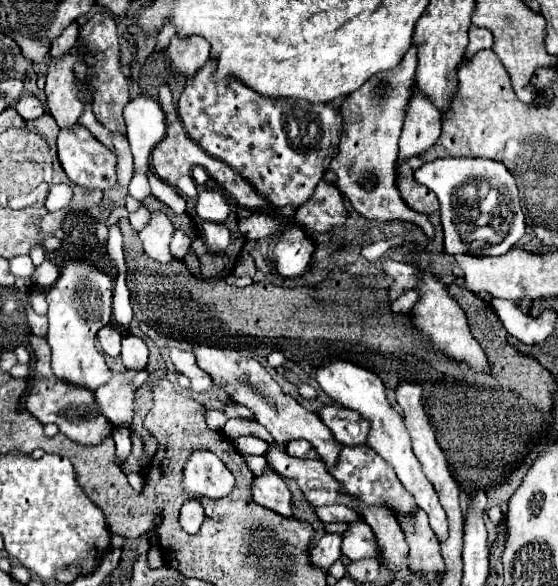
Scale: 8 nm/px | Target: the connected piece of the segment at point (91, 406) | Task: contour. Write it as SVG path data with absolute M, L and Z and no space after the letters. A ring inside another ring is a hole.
M31 336L29 338L31 348L37 356L37 364L35 364L35 374L33 374L33 384L29 390L29 396L25 400L27 410L45 426L45 424L57 424L61 428L61 432L79 442L79 444L99 444L107 432L109 432L109 422L107 418L95 408L95 400L93 400L93 392L85 390L85 388L75 388L71 384L65 384L63 380L59 380L53 372L51 372L51 346L47 344L45 338L39 336Z

